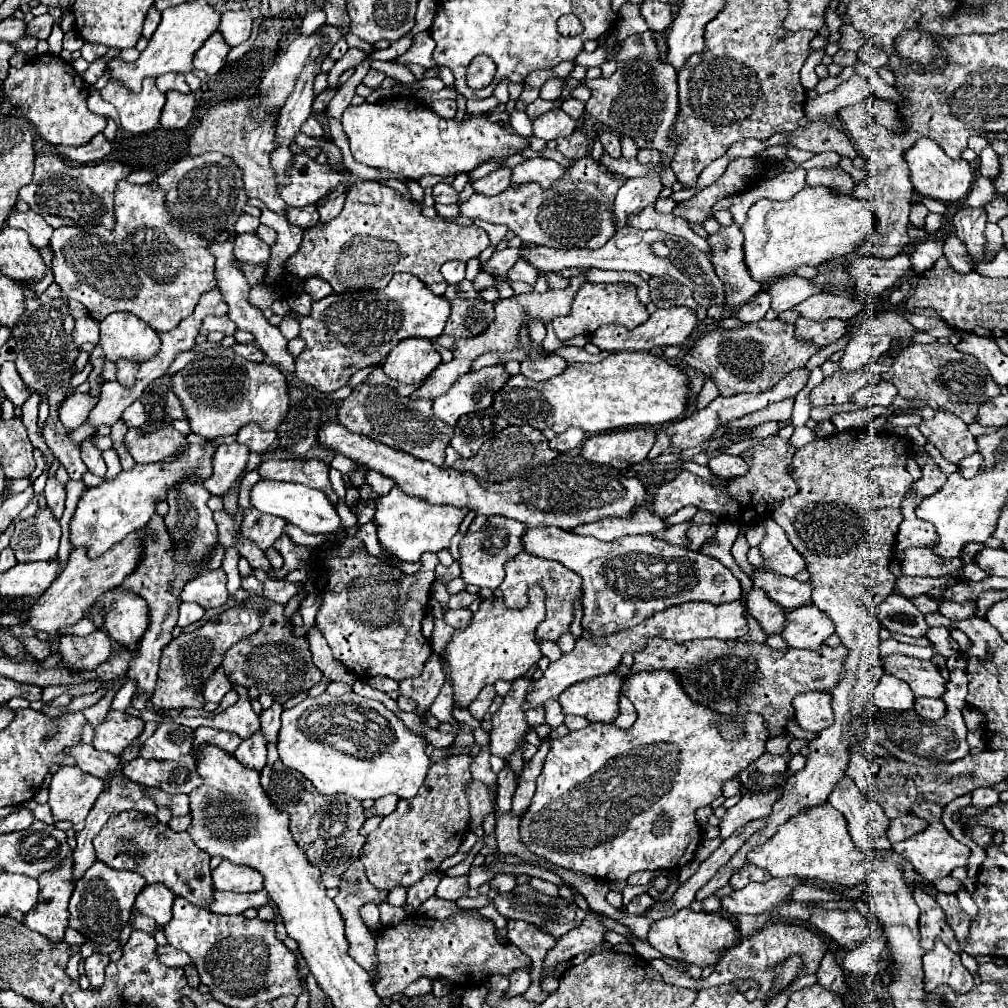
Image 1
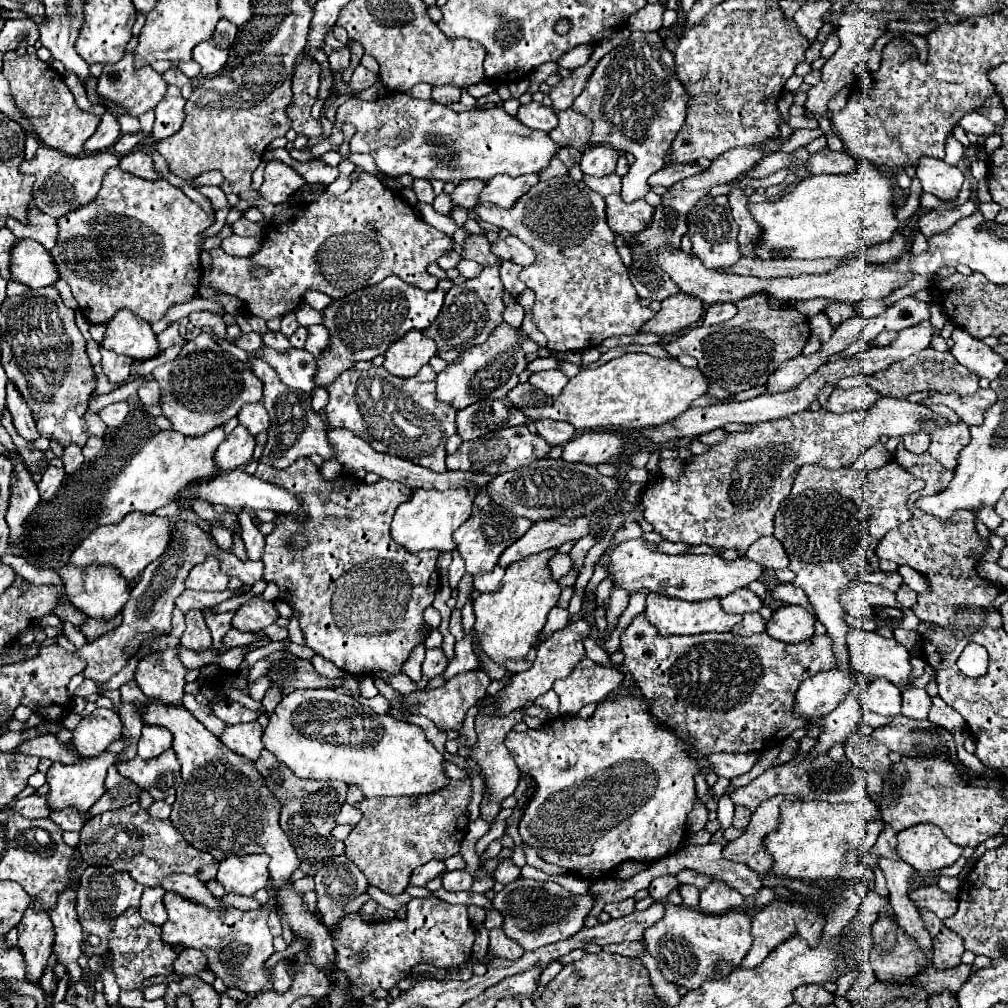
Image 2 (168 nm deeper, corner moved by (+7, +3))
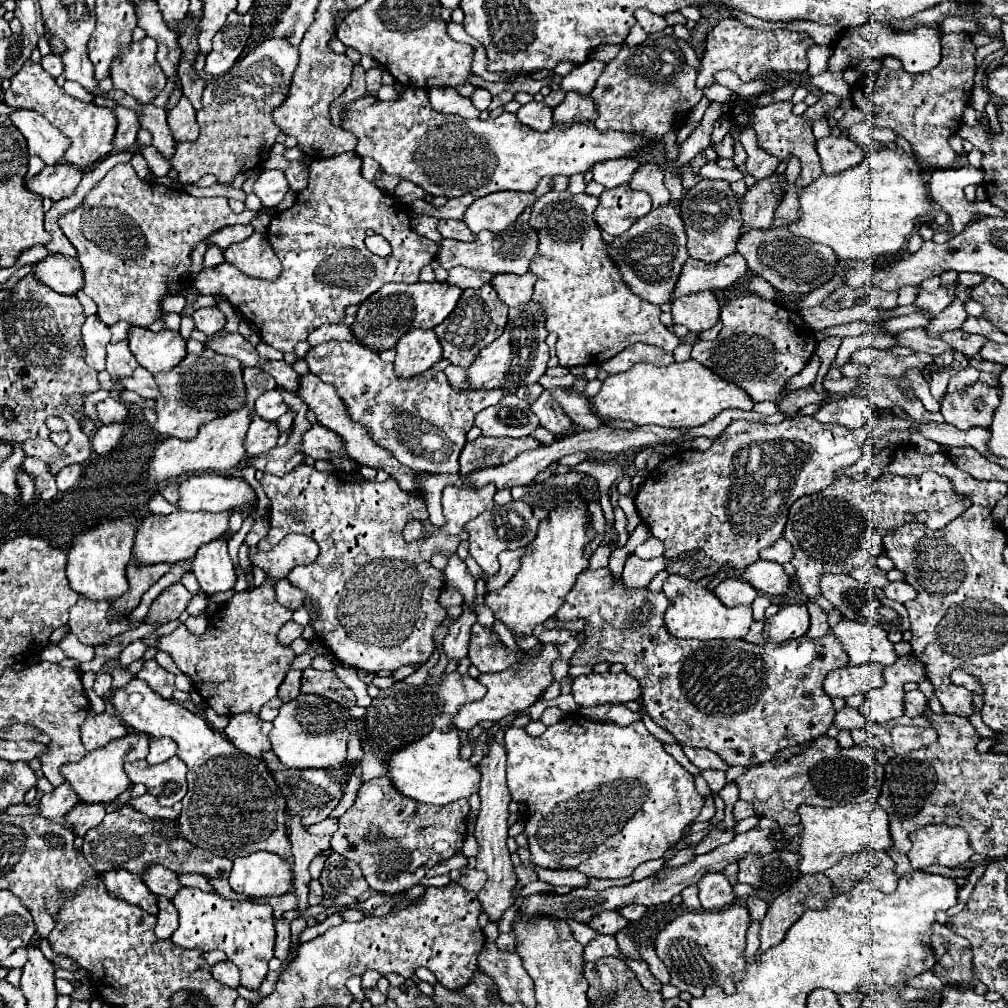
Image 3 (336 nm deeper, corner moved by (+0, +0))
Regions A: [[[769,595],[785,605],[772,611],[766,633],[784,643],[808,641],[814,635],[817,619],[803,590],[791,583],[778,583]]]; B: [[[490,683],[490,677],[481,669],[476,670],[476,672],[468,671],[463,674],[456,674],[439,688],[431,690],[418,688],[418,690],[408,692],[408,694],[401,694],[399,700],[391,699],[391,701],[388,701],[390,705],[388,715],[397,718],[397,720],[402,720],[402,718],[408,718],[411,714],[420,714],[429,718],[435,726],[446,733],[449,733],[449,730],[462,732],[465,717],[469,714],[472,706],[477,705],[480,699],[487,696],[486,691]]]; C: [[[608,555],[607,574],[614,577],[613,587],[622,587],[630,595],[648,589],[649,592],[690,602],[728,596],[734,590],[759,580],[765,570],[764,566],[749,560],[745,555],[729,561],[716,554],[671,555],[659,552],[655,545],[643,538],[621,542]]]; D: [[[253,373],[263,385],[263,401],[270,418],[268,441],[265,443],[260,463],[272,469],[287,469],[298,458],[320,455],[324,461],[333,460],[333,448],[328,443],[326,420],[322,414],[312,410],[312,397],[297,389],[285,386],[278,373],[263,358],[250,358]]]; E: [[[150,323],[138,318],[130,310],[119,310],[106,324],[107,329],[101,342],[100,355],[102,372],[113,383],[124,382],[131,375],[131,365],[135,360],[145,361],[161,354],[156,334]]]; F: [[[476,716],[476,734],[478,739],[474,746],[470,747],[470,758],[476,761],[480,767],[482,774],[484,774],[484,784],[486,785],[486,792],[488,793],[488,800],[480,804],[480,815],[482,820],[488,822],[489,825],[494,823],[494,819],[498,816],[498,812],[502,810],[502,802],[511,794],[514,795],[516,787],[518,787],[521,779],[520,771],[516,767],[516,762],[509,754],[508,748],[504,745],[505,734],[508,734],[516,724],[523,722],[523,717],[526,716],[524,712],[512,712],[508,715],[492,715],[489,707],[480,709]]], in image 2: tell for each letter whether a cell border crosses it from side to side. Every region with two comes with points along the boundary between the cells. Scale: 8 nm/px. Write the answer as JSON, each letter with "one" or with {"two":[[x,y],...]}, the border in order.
{"A":{"two":[[785,605],[802,605],[814,615]]},"B":"one","C":"one","D":"one","E":{"two":[[101,347],[103,346],[117,353],[127,355],[133,361]]},"F":"one"}

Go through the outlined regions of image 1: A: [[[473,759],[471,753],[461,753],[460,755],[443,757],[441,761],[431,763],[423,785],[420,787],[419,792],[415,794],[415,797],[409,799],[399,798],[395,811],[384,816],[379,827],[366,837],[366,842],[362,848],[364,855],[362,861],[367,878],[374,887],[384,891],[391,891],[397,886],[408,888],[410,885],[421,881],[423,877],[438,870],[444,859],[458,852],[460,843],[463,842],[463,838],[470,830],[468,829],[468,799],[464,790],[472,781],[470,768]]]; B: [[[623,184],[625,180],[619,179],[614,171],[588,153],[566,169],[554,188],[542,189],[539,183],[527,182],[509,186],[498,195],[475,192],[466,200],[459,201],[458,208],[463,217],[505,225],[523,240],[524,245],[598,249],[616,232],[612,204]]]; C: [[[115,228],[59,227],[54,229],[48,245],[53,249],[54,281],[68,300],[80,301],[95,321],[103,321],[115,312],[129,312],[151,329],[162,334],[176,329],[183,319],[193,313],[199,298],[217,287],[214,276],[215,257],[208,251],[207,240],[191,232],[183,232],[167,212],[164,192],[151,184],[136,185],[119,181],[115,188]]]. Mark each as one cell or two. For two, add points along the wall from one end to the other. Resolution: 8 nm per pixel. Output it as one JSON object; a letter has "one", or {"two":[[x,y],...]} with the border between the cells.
{"A":"one","B":"one","C":"one"}

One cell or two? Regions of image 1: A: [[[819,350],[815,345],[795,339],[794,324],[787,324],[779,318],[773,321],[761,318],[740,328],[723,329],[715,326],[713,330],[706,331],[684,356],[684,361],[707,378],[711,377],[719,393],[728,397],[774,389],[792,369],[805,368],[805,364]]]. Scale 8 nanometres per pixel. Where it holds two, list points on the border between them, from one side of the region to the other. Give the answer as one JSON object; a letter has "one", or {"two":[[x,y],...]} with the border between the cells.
{"A":"one"}

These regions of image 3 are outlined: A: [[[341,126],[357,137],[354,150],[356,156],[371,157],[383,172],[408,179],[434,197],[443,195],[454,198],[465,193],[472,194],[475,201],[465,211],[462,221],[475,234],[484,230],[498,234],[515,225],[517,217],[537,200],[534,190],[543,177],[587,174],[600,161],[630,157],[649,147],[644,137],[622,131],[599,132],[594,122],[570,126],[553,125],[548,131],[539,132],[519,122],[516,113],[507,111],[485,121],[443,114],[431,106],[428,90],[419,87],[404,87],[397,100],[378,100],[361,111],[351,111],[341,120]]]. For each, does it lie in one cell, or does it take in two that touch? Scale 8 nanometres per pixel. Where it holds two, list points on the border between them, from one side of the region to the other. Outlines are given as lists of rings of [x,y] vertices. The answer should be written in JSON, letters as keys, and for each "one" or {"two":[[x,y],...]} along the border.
{"A":{"two":[[533,191],[505,189],[475,198]]}}

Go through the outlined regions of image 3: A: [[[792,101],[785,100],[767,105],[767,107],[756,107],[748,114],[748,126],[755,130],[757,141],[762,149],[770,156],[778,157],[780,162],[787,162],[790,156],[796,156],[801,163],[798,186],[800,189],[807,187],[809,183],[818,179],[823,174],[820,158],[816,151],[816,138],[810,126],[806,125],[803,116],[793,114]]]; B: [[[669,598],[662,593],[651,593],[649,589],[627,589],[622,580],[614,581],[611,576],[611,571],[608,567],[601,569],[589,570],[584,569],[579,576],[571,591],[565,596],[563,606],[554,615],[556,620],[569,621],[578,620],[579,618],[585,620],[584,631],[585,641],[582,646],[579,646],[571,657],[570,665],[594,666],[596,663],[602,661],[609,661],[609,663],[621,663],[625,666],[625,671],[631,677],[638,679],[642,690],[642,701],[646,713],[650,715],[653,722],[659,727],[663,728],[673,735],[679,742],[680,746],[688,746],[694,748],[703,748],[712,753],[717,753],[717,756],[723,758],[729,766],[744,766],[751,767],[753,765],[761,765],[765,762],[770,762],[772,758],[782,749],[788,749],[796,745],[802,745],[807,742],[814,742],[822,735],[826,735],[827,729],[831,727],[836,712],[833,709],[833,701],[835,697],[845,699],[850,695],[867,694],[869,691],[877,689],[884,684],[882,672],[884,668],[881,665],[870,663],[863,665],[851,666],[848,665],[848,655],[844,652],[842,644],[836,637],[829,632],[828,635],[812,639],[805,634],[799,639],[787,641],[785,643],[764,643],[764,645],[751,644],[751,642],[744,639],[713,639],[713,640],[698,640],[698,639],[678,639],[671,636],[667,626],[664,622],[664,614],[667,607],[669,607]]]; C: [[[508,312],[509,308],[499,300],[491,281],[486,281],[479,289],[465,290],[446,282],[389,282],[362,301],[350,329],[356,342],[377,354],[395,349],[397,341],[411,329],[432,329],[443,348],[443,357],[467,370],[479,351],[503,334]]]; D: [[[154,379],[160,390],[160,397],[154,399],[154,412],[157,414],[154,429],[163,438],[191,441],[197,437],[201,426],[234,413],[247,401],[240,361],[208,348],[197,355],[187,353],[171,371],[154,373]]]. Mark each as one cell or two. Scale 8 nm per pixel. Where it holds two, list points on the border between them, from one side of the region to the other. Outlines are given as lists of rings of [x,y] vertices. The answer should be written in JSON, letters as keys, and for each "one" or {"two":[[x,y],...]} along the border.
{"A":"one","B":{"two":[[848,665],[833,669],[822,680],[822,689],[831,699]]},"C":{"two":[[463,290],[446,319],[434,330]]},"D":"one"}

